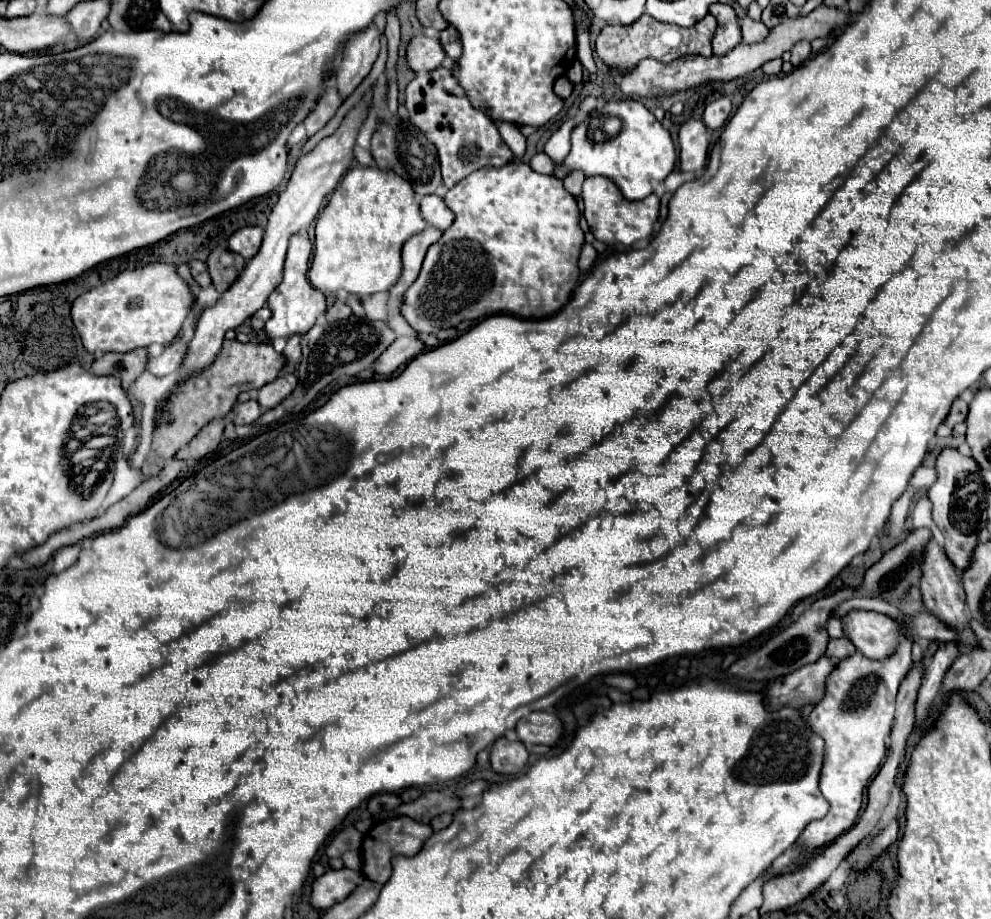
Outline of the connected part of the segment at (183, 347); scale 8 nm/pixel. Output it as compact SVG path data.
M171 344L163 350L161 356L157 358L151 358L149 364L147 364L147 370L155 376L167 376L167 374L175 374L181 364L183 364L183 358L187 354L187 344Z

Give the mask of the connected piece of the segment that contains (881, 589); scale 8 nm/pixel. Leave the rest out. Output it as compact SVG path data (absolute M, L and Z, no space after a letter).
M915 528L907 534L907 538L889 550L879 562L875 562L863 576L863 592L865 596L879 596L883 600L905 600L909 590L915 588L921 580L921 558L925 546L931 542L933 534L929 528Z

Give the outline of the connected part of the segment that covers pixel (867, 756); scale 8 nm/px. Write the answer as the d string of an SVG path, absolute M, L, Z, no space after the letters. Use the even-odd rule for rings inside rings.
M903 638L897 652L891 658L869 660L857 652L841 660L829 676L825 698L813 708L809 716L809 728L825 740L819 788L823 798L831 804L831 808L825 818L809 822L809 826L801 832L797 840L797 846L801 850L795 858L797 864L803 862L807 854L813 854L815 850L833 842L837 836L841 836L855 824L863 804L863 790L885 758L885 740L891 732L895 696L905 674L909 674L911 668L911 640Z

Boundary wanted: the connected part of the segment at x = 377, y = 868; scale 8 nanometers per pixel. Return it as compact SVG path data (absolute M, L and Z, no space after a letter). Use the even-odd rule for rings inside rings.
M401 816L401 818L393 818L393 820L385 820L385 822L379 822L375 824L369 834L365 836L363 840L363 862L365 862L365 868L363 868L363 874L365 878L373 880L373 882L381 882L385 884L391 876L391 858L397 856L397 854L403 854L403 856L413 856L415 852L421 850L421 846L425 844L425 840L433 834L433 828L429 824L421 824L421 822L415 822L413 818L407 818L407 816Z

